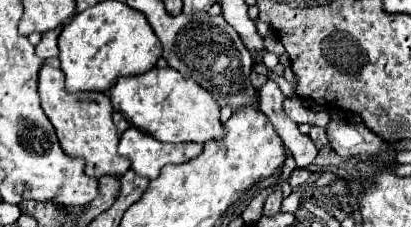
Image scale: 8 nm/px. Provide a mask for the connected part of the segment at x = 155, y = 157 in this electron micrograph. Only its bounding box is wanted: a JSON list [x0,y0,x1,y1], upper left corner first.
[119,128,203,178]

